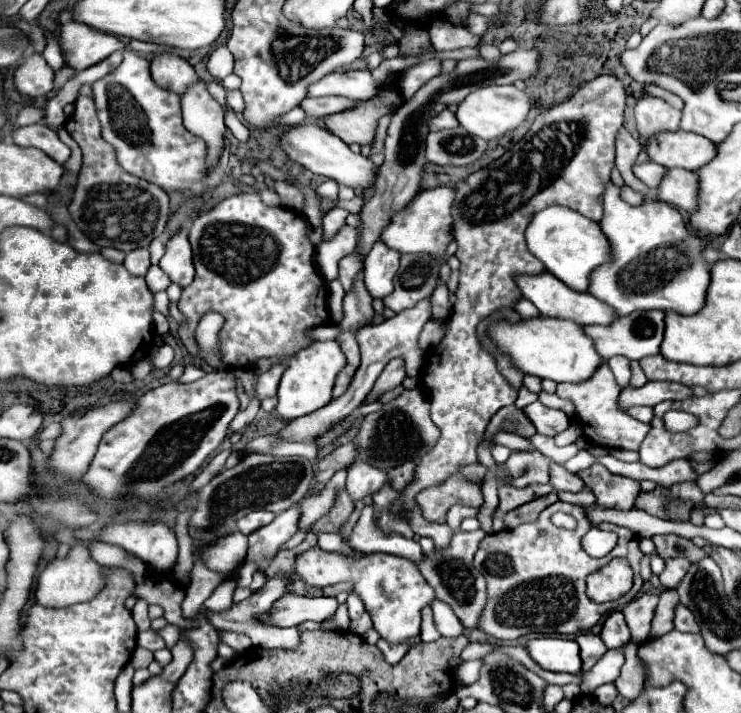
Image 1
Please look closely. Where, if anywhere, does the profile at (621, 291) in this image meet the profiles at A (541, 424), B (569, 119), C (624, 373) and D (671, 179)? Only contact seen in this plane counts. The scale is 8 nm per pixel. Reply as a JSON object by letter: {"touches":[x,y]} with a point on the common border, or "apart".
{"A":"apart","B":{"touches":[602,201]},"C":"apart","D":{"touches":[669,204]}}

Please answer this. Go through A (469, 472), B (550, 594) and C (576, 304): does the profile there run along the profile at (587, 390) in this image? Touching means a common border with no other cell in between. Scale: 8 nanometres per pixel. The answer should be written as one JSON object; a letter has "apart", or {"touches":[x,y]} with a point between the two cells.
{"A":"apart","B":"apart","C":"apart"}

